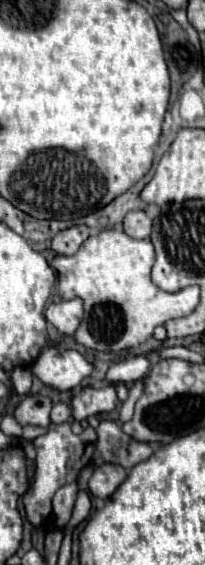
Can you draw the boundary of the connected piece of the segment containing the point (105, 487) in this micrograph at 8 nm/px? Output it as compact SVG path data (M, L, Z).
M105 463L97 467L89 479L89 493L99 499L107 499L113 495L113 491L125 481L127 471L121 465Z

